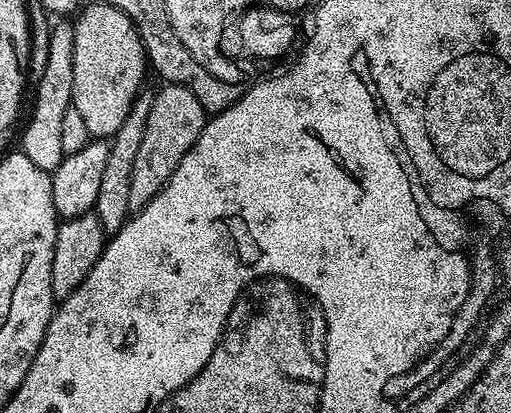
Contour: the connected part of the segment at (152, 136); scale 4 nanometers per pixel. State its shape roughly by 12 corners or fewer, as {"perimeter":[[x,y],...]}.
{"perimeter":[[189,87],[152,96],[133,163],[135,211],[163,190],[209,114]]}

